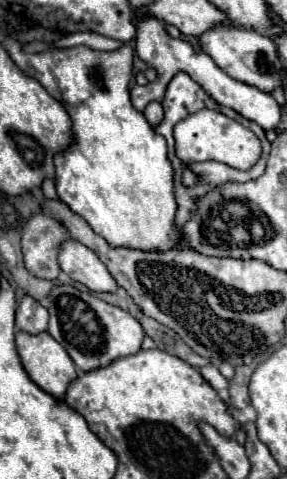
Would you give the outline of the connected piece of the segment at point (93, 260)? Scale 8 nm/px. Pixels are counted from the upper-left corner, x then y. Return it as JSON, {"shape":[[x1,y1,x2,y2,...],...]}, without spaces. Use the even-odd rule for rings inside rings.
{"shape":[[69,239,59,251,61,269,77,283,83,283,93,293,115,293,117,283,111,279,105,263,83,243]]}

